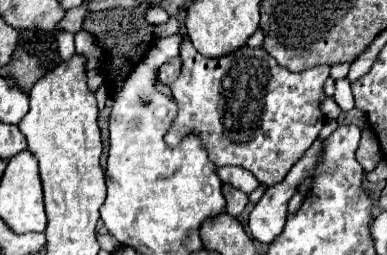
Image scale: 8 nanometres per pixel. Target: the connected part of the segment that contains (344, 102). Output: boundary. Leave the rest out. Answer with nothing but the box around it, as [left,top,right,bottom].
[334,78,354,112]

